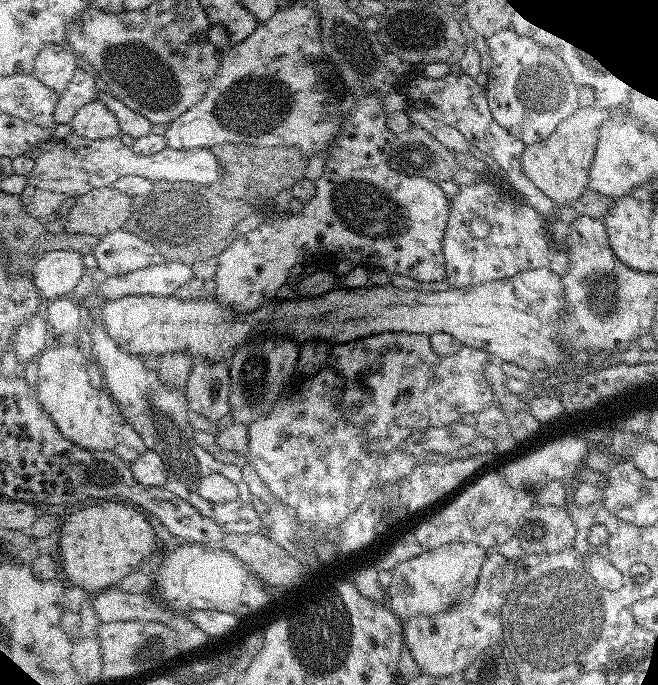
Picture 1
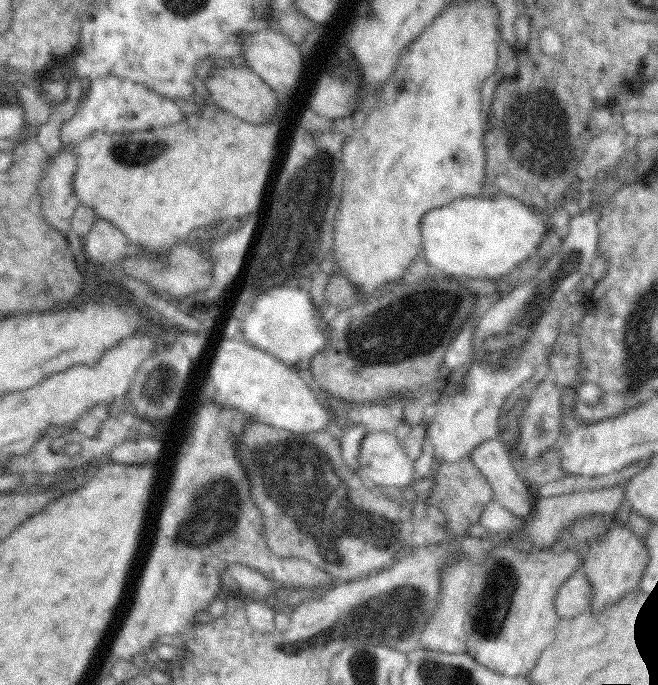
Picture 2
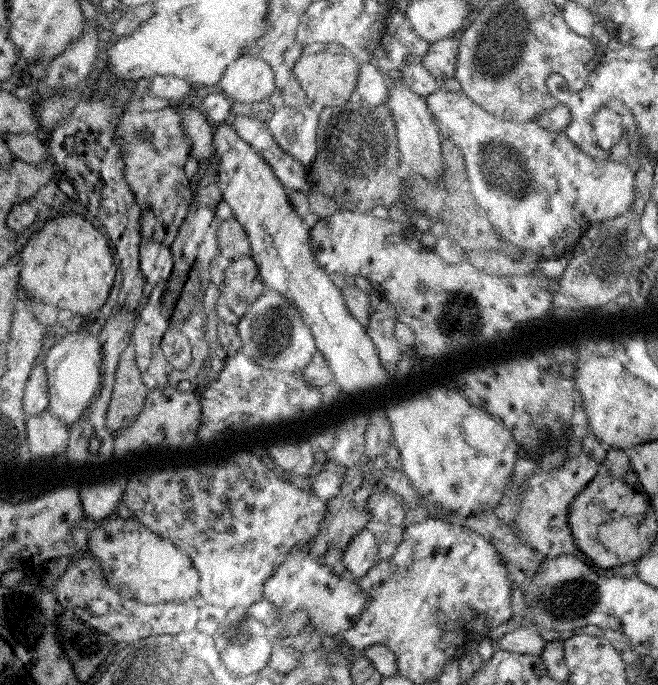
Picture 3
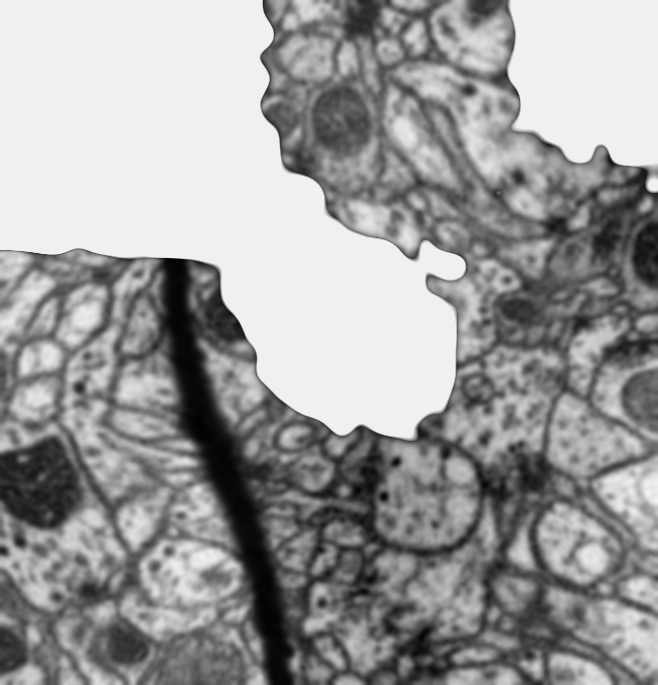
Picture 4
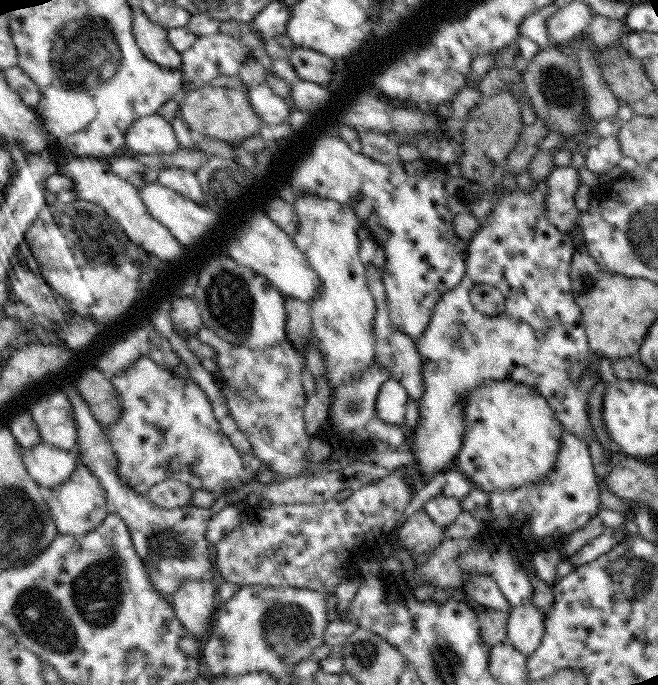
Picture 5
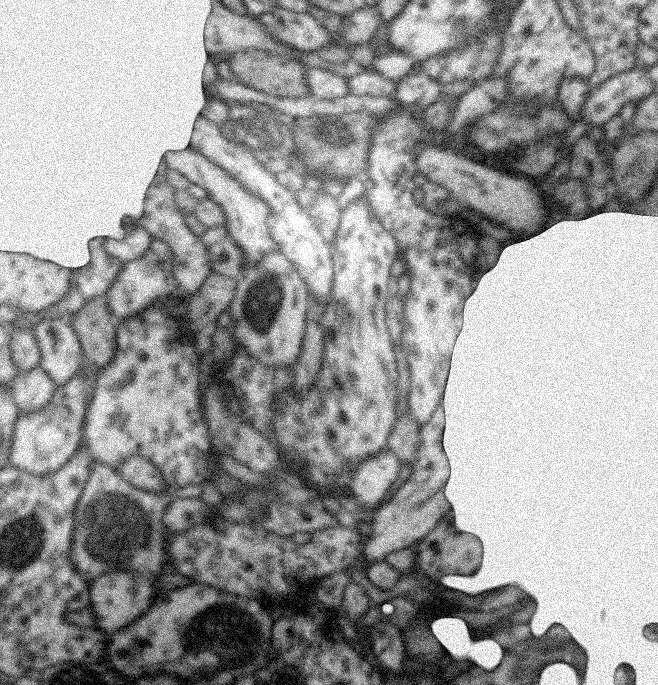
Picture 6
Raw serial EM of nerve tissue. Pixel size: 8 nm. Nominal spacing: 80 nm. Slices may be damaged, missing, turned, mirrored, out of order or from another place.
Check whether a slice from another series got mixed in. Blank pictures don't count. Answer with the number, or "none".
2

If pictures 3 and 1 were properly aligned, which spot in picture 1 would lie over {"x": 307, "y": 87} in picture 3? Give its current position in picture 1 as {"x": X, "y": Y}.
{"x": 93, "y": 233}

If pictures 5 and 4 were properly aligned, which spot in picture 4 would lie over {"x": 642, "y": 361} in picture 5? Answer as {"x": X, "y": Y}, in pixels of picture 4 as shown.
{"x": 587, "y": 493}

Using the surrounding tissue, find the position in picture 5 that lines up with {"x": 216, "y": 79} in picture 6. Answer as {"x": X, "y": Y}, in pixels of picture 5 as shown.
{"x": 170, "y": 138}

